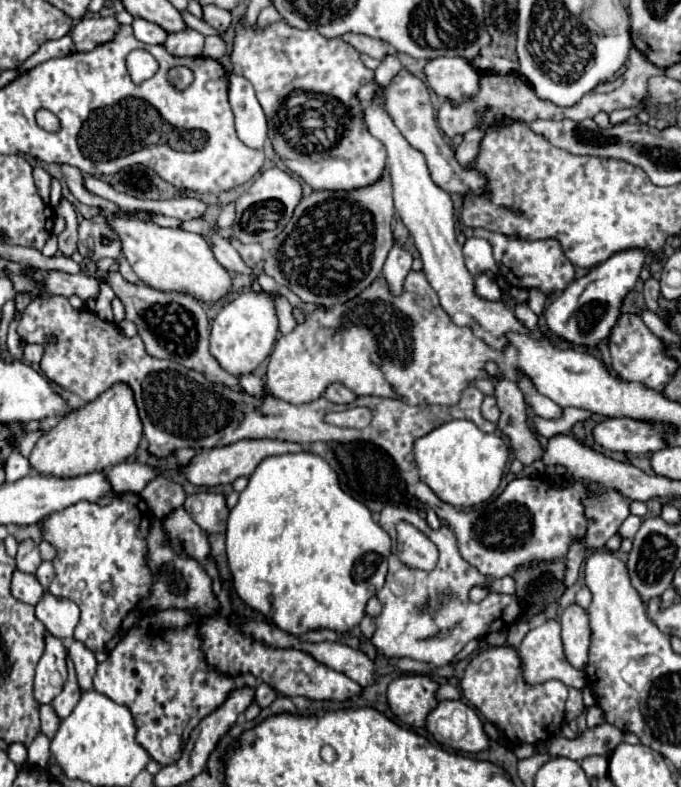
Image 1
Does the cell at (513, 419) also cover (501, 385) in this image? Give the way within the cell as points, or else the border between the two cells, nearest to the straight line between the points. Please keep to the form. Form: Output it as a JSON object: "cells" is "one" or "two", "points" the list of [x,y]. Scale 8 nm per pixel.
{"cells":"one","points":[[514,415],[505,404]]}

